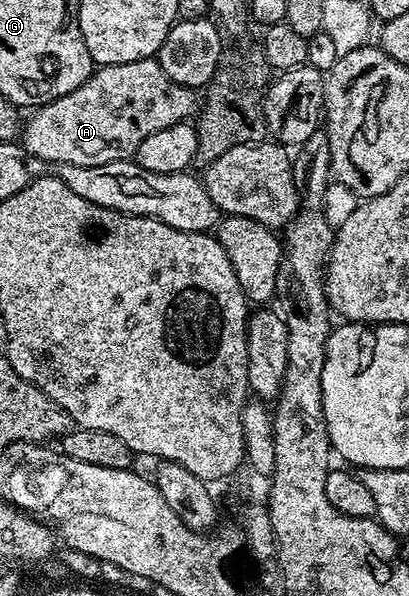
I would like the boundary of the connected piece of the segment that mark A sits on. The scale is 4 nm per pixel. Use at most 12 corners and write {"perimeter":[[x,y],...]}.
{"perimeter":[[155,57],[100,66],[19,139],[52,165],[134,158],[190,122],[196,90]]}

